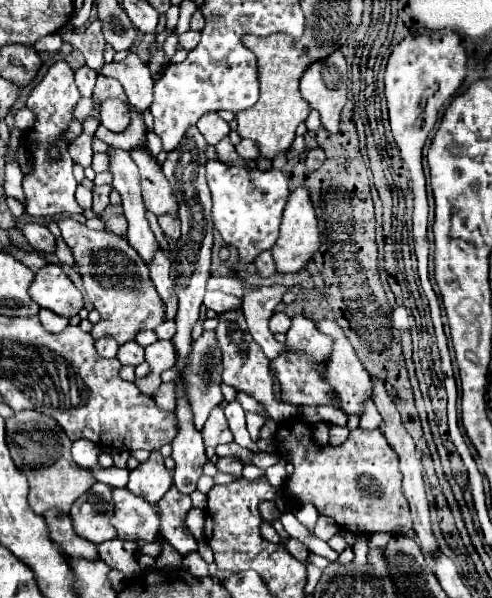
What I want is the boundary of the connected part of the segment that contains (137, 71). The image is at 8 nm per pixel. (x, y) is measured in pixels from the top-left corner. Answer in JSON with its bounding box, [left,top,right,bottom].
[100,52,154,114]

